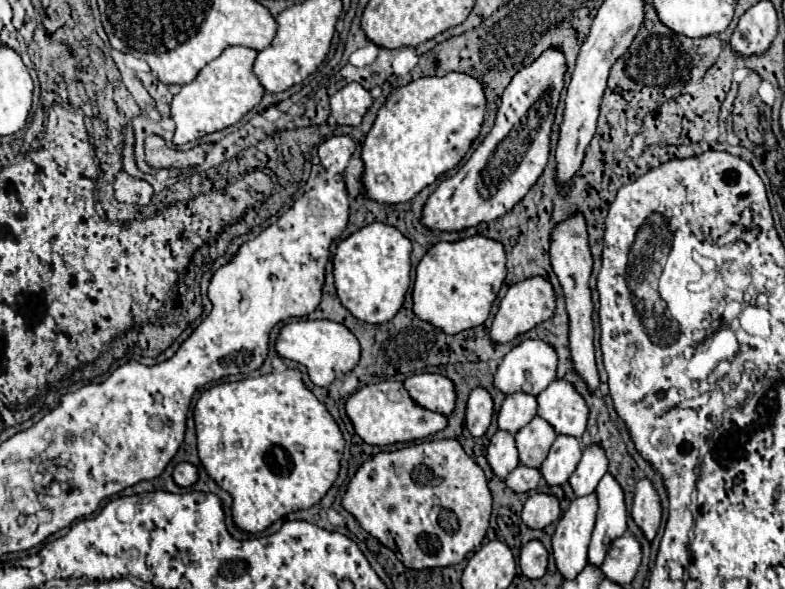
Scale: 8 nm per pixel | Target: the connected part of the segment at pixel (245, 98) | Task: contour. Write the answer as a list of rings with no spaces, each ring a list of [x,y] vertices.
[[[228,47],[218,59],[210,61],[192,83],[186,83],[180,93],[174,95],[170,103],[170,117],[174,119],[174,145],[186,145],[208,133],[222,131],[236,121],[240,121],[254,105],[260,103],[264,87],[252,73],[252,63],[256,59],[254,49],[246,47]]]

